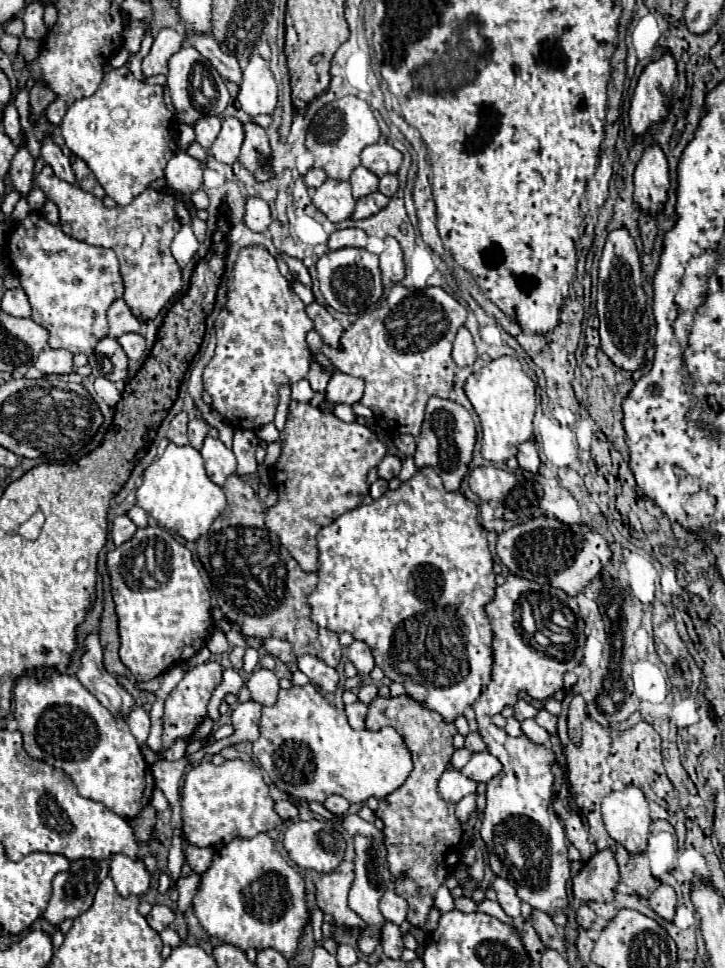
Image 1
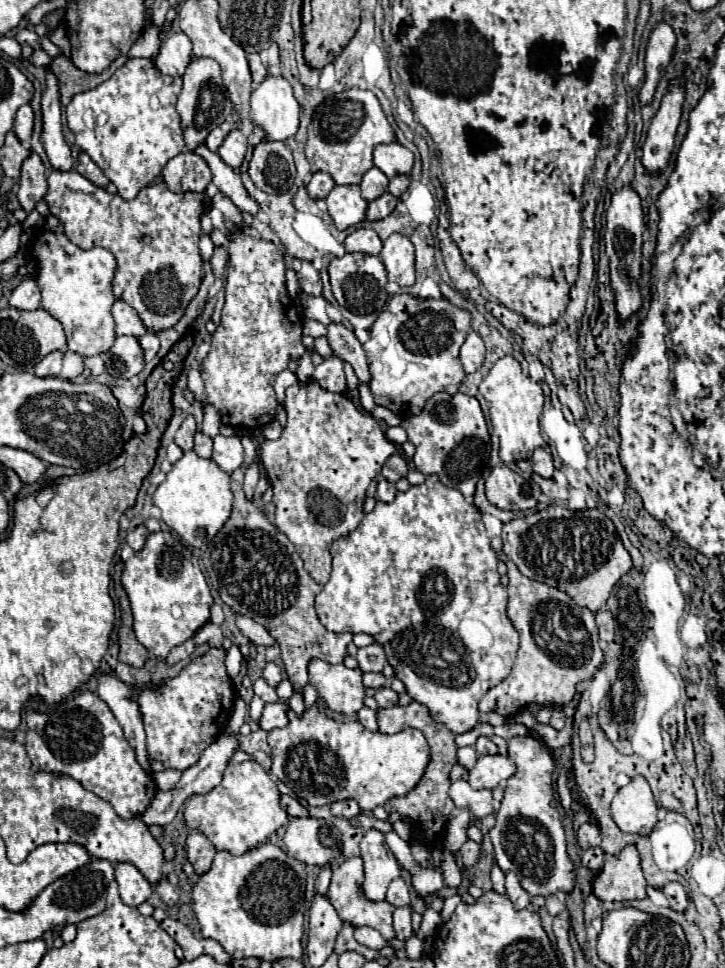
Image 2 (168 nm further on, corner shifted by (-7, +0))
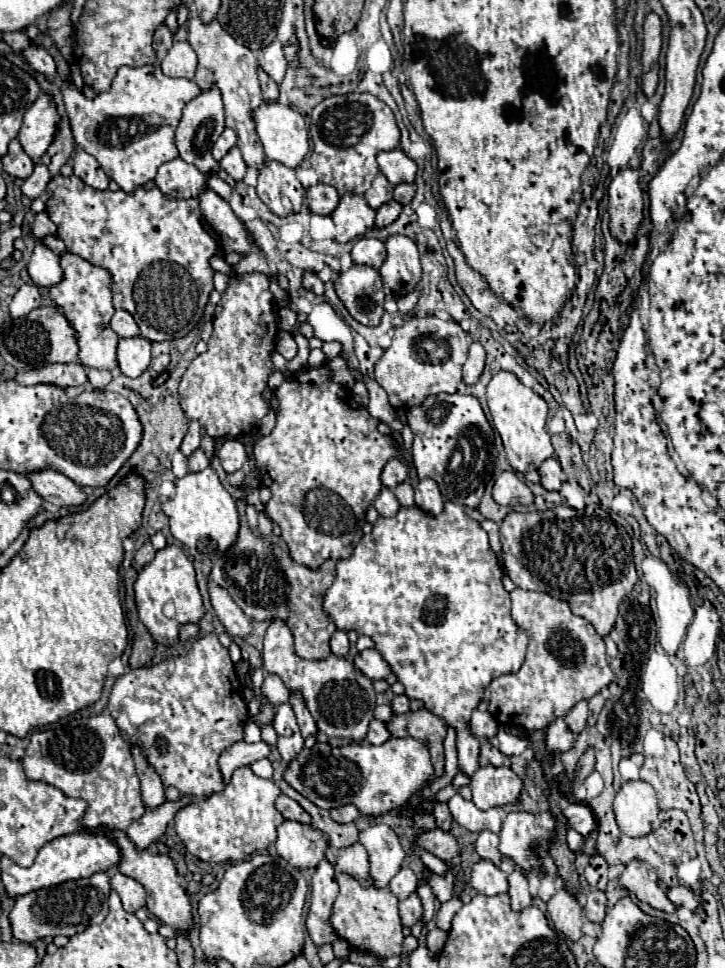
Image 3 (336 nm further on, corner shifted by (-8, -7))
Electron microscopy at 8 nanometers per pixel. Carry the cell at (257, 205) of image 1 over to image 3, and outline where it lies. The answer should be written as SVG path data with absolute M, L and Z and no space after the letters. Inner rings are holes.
M211 176L209 178L209 182L207 182L207 188L209 190L213 190L213 192L217 192L221 198L229 198L229 194L231 194L231 186L225 182L225 180L221 180L221 178L217 178L217 176Z

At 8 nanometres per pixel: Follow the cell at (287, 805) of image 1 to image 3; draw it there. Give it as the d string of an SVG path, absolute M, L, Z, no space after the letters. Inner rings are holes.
M281 794L277 800L275 800L275 808L283 814L283 818L287 820L295 820L295 822L301 822L301 824L311 824L311 816L295 802L291 800L289 796Z

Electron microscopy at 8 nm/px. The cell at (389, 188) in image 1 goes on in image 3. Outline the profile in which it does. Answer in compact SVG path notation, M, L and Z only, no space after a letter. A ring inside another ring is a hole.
M397 184L395 186L395 192L393 192L393 198L399 202L399 204L409 204L415 196L415 184Z

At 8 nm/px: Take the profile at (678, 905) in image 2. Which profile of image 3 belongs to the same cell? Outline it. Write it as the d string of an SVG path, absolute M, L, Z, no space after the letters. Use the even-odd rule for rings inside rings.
M673 886L667 890L667 896L669 900L673 900L673 904L681 906L681 908L689 908L689 910L695 910L699 906L699 900L697 896L693 894L691 888L687 886Z

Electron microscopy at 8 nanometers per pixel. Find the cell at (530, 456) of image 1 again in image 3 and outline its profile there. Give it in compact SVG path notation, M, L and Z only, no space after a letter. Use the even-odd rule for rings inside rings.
M547 458L541 468L539 468L539 474L541 474L541 484L545 490L559 490L561 484L563 484L563 470L561 470L561 464L557 458Z

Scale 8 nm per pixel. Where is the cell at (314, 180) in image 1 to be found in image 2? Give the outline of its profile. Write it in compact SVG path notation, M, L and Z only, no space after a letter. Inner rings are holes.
M316 171L310 179L310 183L306 185L308 189L308 195L312 199L320 199L320 197L326 197L330 193L330 189L334 187L336 183L332 181L332 177L328 173L322 173L322 171Z

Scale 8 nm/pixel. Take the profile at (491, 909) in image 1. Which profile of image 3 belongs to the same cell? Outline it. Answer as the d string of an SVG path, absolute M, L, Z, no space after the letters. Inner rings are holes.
M451 898L449 902L441 904L441 908L439 908L437 916L435 916L435 922L437 922L437 926L439 926L441 930L445 930L445 932L447 932L447 930L451 928L451 920L453 920L455 912L457 912L461 906L463 906L463 902L461 902L459 898Z

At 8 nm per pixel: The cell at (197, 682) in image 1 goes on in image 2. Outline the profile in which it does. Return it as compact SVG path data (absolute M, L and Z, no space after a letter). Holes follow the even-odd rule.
M220 645L210 647L204 657L190 663L180 675L168 679L156 691L144 689L144 693L140 693L138 705L144 719L148 755L164 767L188 769L224 729L234 707L234 689L224 669L224 657L226 651Z

